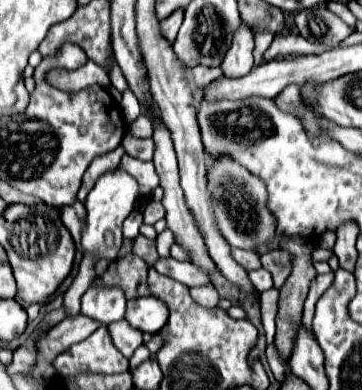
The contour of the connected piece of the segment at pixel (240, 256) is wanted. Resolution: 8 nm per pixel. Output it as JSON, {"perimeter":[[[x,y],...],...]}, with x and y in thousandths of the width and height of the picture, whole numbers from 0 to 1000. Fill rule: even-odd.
{"perimeter":[[[649,636],[638,646],[638,656],[649,662],[649,672],[660,672],[682,697],[704,692],[704,687],[721,687],[721,672],[715,672],[715,651],[704,646],[688,646],[688,641],[666,641],[666,636]]]}

